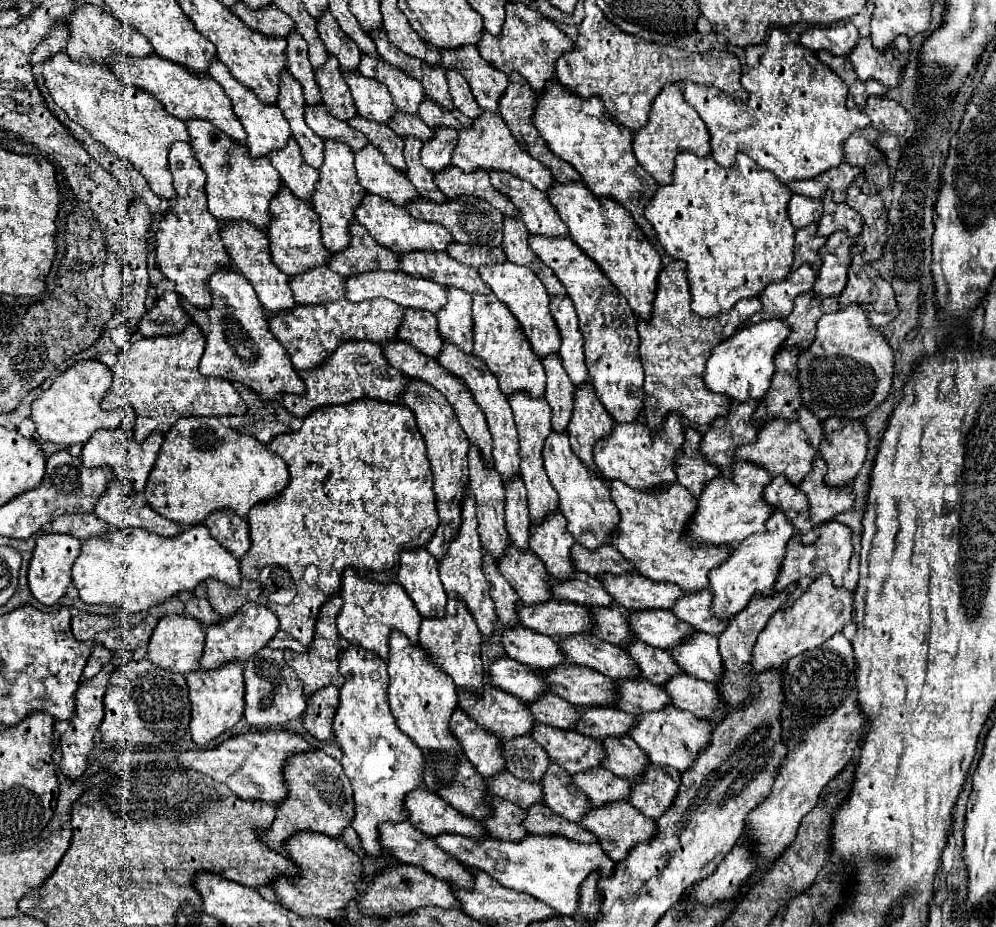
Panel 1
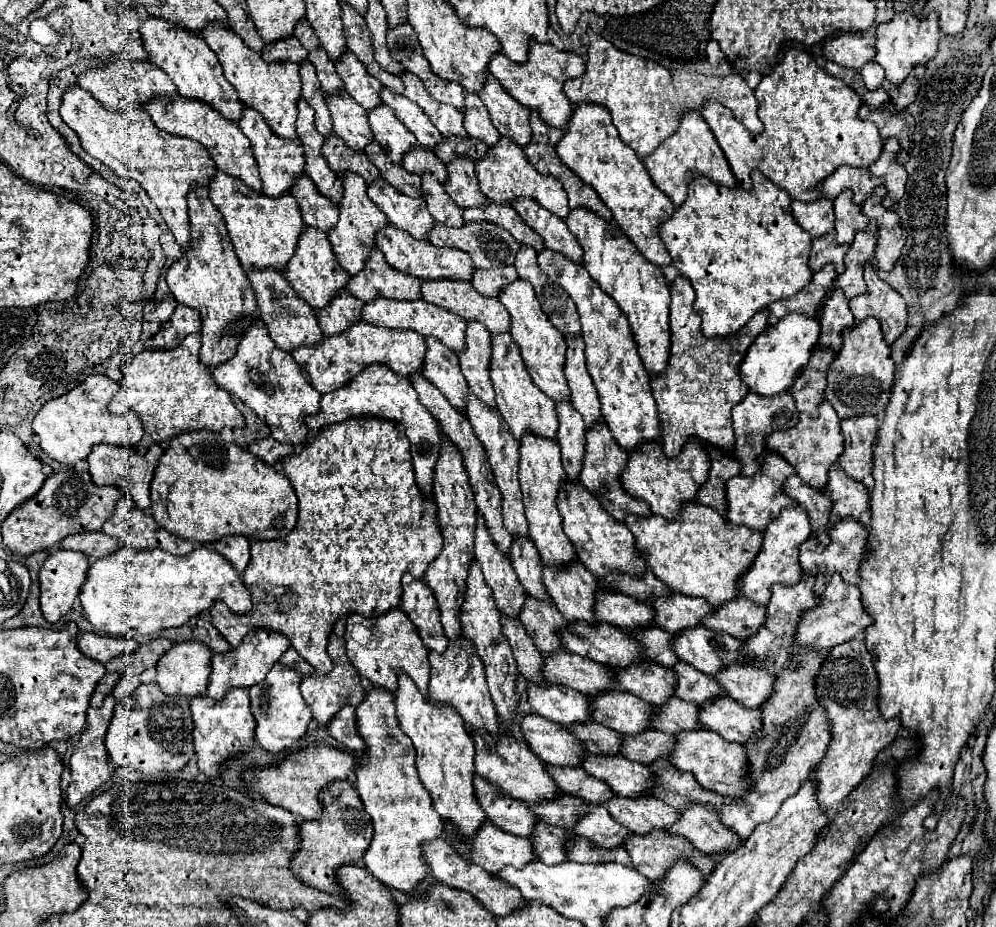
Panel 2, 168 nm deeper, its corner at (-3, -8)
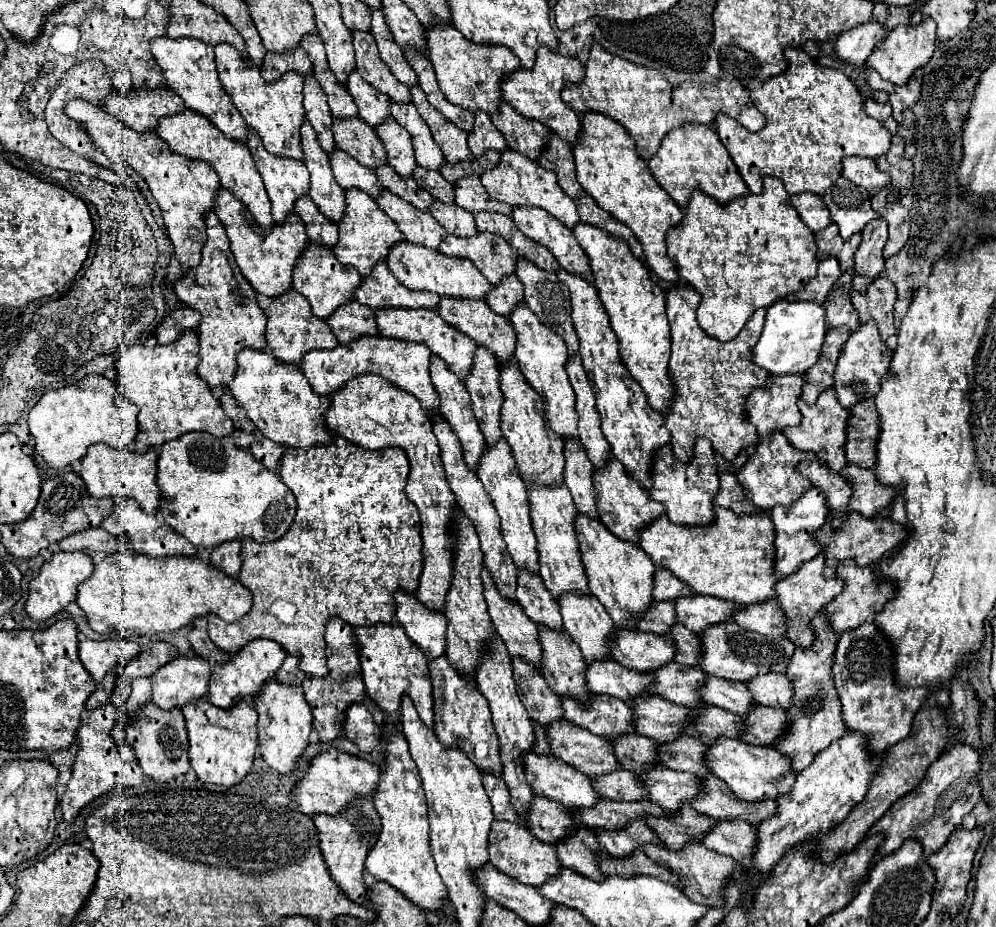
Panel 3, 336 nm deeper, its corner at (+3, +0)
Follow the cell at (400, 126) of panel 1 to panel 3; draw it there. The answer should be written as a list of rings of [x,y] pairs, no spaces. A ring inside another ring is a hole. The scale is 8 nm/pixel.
[[[415,165],[415,171],[413,171],[413,179],[423,187],[427,189],[433,197],[437,197],[439,201],[443,203],[453,203],[453,185],[439,173],[439,171],[431,171],[427,167],[419,167]]]

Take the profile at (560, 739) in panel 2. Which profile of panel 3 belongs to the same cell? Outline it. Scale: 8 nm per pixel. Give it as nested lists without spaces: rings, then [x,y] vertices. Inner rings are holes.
[[[565,719],[549,723],[545,735],[551,753],[587,777],[605,775],[617,769],[617,759],[613,757],[613,747],[607,739],[591,735]]]

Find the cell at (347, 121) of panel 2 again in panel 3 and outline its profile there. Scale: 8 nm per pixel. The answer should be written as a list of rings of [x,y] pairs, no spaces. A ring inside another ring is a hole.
[[[335,119],[331,131],[335,137],[335,145],[359,163],[371,169],[387,163],[381,139],[377,137],[373,127],[367,127],[367,123],[363,123],[363,119]]]

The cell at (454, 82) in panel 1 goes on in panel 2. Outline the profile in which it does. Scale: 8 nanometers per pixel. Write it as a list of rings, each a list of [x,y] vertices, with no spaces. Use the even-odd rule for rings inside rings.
[[[465,95],[465,107],[469,107],[469,111],[465,111],[465,129],[469,139],[483,141],[489,147],[495,145],[501,139],[501,135],[491,123],[489,111],[483,107],[479,95]]]

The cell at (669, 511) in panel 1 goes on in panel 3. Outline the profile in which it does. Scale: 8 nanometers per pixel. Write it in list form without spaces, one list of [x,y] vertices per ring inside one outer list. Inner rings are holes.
[[[713,507],[715,519],[709,525],[675,525],[665,515],[639,531],[641,547],[657,569],[671,569],[699,595],[715,595],[733,603],[759,603],[773,599],[773,523],[769,515],[737,515],[725,507]]]

